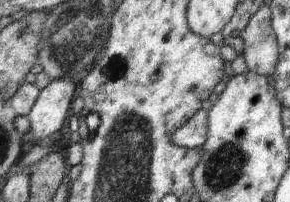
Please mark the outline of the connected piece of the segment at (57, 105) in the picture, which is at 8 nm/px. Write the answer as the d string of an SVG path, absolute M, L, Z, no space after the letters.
M59 78L50 81L27 116L30 121L30 133L24 138L27 148L63 127L75 97L75 83L71 80Z

